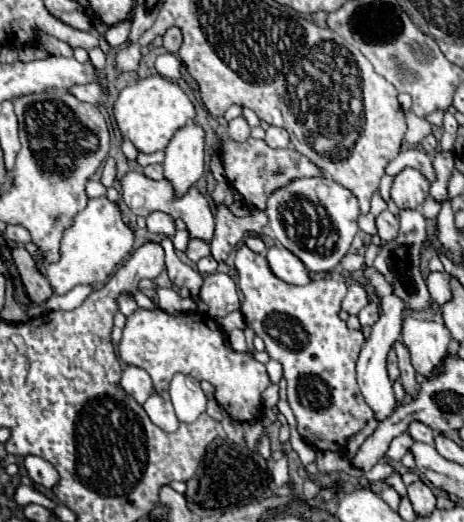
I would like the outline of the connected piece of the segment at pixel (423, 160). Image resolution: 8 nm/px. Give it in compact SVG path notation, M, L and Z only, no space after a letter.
M416 148L402 150L402 152L386 166L386 172L392 174L392 176L396 176L396 174L398 174L402 168L406 168L406 166L420 170L420 172L428 178L428 182L434 182L434 180L436 180L436 172L434 172L432 160L430 160L430 156L428 156L424 150L416 150Z

